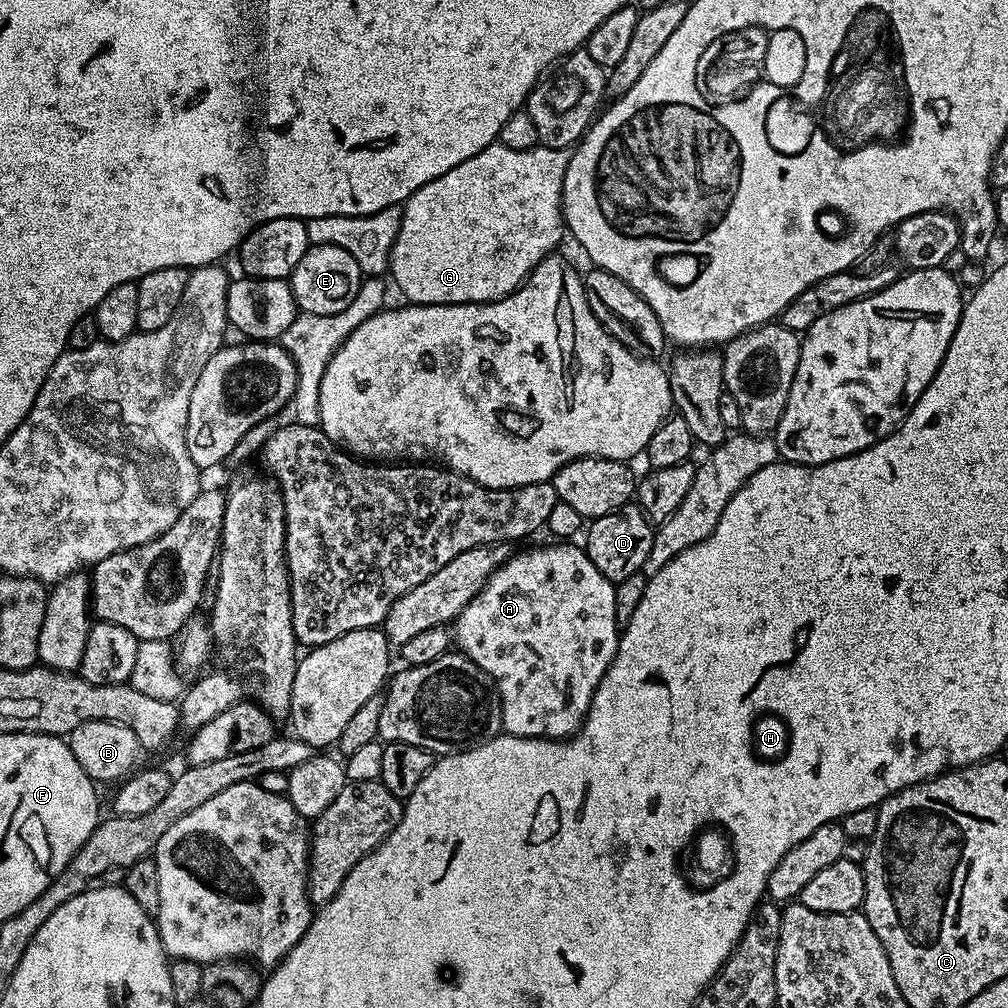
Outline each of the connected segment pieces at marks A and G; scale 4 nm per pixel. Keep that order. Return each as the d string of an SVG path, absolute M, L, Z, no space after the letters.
M552 542L545 548L517 551L496 569L486 586L454 621L454 644L496 682L500 695L500 722L510 736L567 740L584 725L594 690L616 653L618 625L614 614L616 585L590 562L583 547Z
M493 142L474 158L422 185L404 201L402 226L392 247L390 276L396 279L405 301L418 304L489 304L519 288L566 236L562 201L564 175L570 152L566 148L537 146L510 150Z

